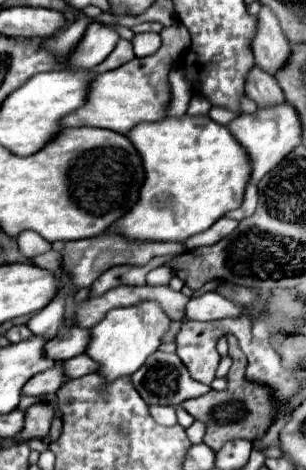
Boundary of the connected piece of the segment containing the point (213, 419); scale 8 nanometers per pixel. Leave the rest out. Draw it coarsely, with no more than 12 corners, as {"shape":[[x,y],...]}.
{"shape":[[226,335],[228,389],[180,407],[206,423],[204,443],[258,441],[284,413],[274,393],[246,377],[246,357]]}

